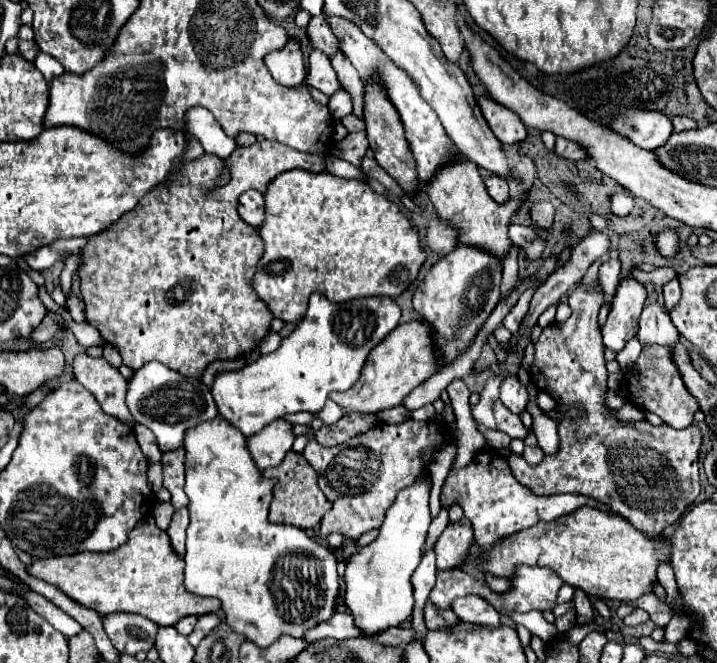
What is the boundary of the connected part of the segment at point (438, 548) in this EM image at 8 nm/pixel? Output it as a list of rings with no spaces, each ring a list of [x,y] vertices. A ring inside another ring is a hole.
[[[462,518],[456,524],[448,524],[434,546],[438,570],[452,570],[462,566],[470,554],[472,544],[474,532],[468,518]]]

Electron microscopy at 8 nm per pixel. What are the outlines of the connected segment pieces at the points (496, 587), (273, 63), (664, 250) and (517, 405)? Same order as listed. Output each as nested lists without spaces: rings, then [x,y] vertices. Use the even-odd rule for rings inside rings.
[[[486,574],[486,582],[496,594],[508,592],[512,588],[512,582],[508,582],[508,578],[500,578],[500,576],[494,576],[494,574]]]
[[[288,40],[284,50],[268,54],[266,66],[268,66],[272,78],[282,86],[294,88],[294,86],[304,84],[306,68],[304,68],[300,44],[296,40]]]
[[[660,230],[656,232],[654,246],[660,256],[664,258],[676,258],[680,254],[680,238],[676,230]]]
[[[508,376],[508,378],[504,378],[504,382],[500,386],[500,400],[510,412],[522,414],[526,410],[526,404],[528,404],[528,392],[518,382],[516,376]]]

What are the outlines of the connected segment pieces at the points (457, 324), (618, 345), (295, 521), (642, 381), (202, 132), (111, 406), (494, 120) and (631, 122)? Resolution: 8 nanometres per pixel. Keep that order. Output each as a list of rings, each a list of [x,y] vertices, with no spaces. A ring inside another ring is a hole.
[[[456,246],[456,250],[442,256],[430,268],[430,272],[416,288],[412,306],[422,316],[422,322],[432,328],[436,360],[440,360],[442,368],[452,364],[460,354],[466,352],[484,320],[500,302],[500,278],[500,258],[474,246]]]
[[[626,278],[620,282],[608,320],[602,326],[606,348],[620,352],[624,344],[636,336],[636,322],[640,318],[640,310],[644,308],[644,300],[646,300],[644,284],[640,284],[634,278]]]
[[[288,452],[286,458],[282,460],[282,464],[264,470],[264,476],[276,478],[274,498],[270,504],[270,522],[290,524],[290,526],[308,530],[308,528],[316,528],[320,524],[320,520],[324,518],[324,514],[330,510],[330,502],[324,498],[324,494],[320,492],[320,488],[316,484],[316,472],[312,470],[312,466],[308,466],[308,462],[302,454]]]
[[[666,346],[642,348],[636,366],[624,374],[620,394],[634,406],[658,414],[666,424],[678,430],[690,426],[694,422],[694,412],[700,408],[698,400],[686,390],[680,372],[672,360],[672,350]]]
[[[204,108],[188,110],[188,130],[192,130],[192,134],[202,142],[208,154],[216,154],[222,160],[226,160],[238,148],[236,140],[228,138],[220,130],[220,124]]]
[[[78,354],[74,358],[76,380],[98,400],[102,410],[120,422],[134,424],[134,418],[126,406],[128,380],[110,366],[104,358],[90,358],[88,354]]]
[[[476,96],[476,104],[490,130],[502,144],[520,144],[526,138],[526,126],[520,122],[516,112],[500,106],[490,96]]]
[[[626,110],[622,116],[610,122],[610,128],[618,134],[624,134],[644,150],[656,150],[664,146],[672,134],[670,118],[650,110]]]

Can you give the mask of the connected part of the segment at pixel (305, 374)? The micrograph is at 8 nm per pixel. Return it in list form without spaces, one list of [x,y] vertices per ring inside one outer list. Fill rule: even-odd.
[[[314,292],[310,296],[310,304],[304,318],[286,338],[282,338],[278,350],[260,356],[256,362],[246,364],[238,372],[224,372],[214,380],[212,396],[220,410],[220,416],[234,428],[238,428],[244,436],[248,436],[256,434],[260,426],[266,426],[268,422],[284,414],[296,414],[304,410],[318,412],[324,406],[330,392],[344,392],[356,384],[368,352],[398,326],[398,320],[400,320],[400,306],[388,296],[368,296],[336,304],[328,302],[324,294]]]

